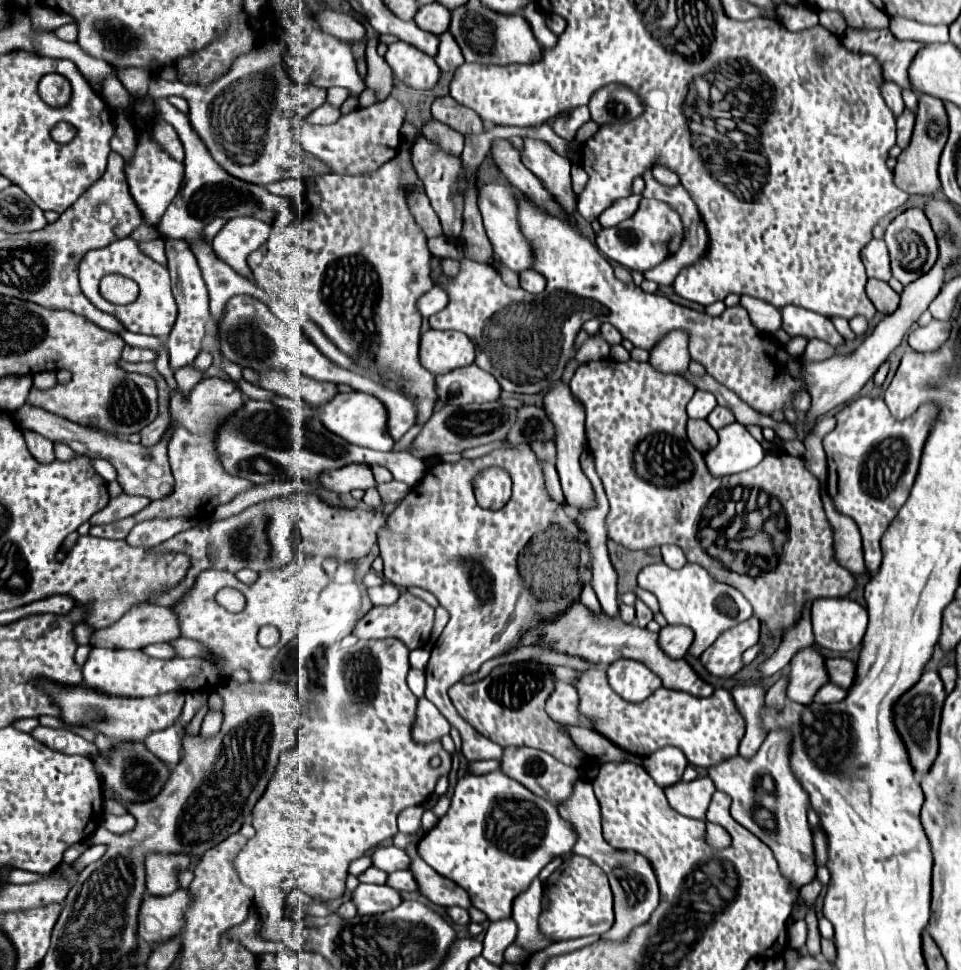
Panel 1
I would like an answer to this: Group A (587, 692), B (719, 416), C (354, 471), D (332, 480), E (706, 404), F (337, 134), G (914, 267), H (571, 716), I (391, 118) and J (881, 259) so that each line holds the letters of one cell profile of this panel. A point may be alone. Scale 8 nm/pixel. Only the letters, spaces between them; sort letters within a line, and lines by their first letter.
A
B
C D
E
F I
G
H
J

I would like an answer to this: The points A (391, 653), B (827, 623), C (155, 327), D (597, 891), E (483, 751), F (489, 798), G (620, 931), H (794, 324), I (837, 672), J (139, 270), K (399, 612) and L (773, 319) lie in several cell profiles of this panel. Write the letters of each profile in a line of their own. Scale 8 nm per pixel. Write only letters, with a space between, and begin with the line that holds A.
A
B
C J
D
E
F
G
H
I
K
L

